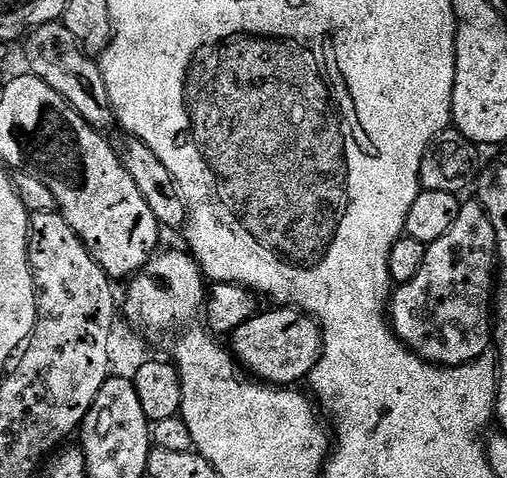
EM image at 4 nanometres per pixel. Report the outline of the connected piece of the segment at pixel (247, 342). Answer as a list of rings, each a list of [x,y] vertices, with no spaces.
[[[288,306],[270,307],[270,312],[258,311],[243,326],[239,326],[231,333],[231,351],[240,367],[250,377],[261,382],[268,382],[273,386],[297,386],[311,374],[311,370],[321,357],[321,328],[306,312]]]

